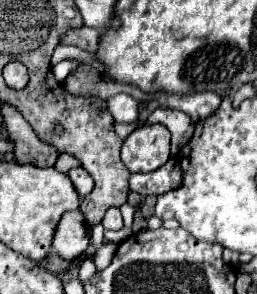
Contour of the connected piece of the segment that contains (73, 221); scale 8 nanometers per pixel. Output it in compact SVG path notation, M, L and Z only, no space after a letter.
M78 210L66 212L56 226L52 238L52 250L60 254L64 260L74 260L88 248L88 230L84 224L84 216Z

